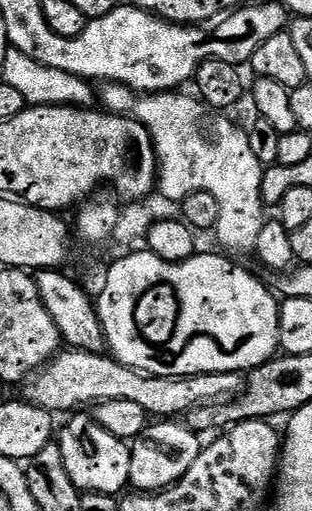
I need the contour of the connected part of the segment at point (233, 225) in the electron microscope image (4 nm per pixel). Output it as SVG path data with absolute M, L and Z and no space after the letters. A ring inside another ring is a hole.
M112 83L102 84L100 89L100 104L108 112L118 113L120 117L133 117L147 127L157 152L159 176L156 188L159 193L161 189L167 200L179 203L187 199L187 195L207 191L207 195L219 202L215 236L222 245L220 248L230 249L225 250L230 254L252 251L267 220L267 207L261 202L266 166L261 165L251 152L248 132L229 121L213 121L209 125L210 114L206 106L196 96L188 97L185 91L142 95L126 85Z

